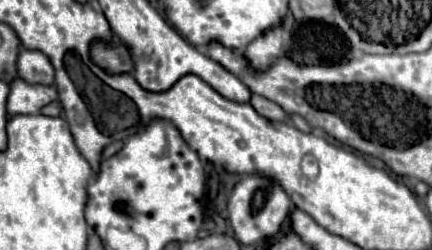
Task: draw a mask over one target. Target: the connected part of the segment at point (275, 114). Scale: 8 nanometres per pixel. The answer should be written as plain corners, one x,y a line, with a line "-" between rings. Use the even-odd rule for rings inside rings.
252,94
252,100
250,104
256,108
258,114
266,116
268,120
280,120
280,122
290,122
290,116
278,106
274,104
272,100
266,100
264,96
258,96
258,94

